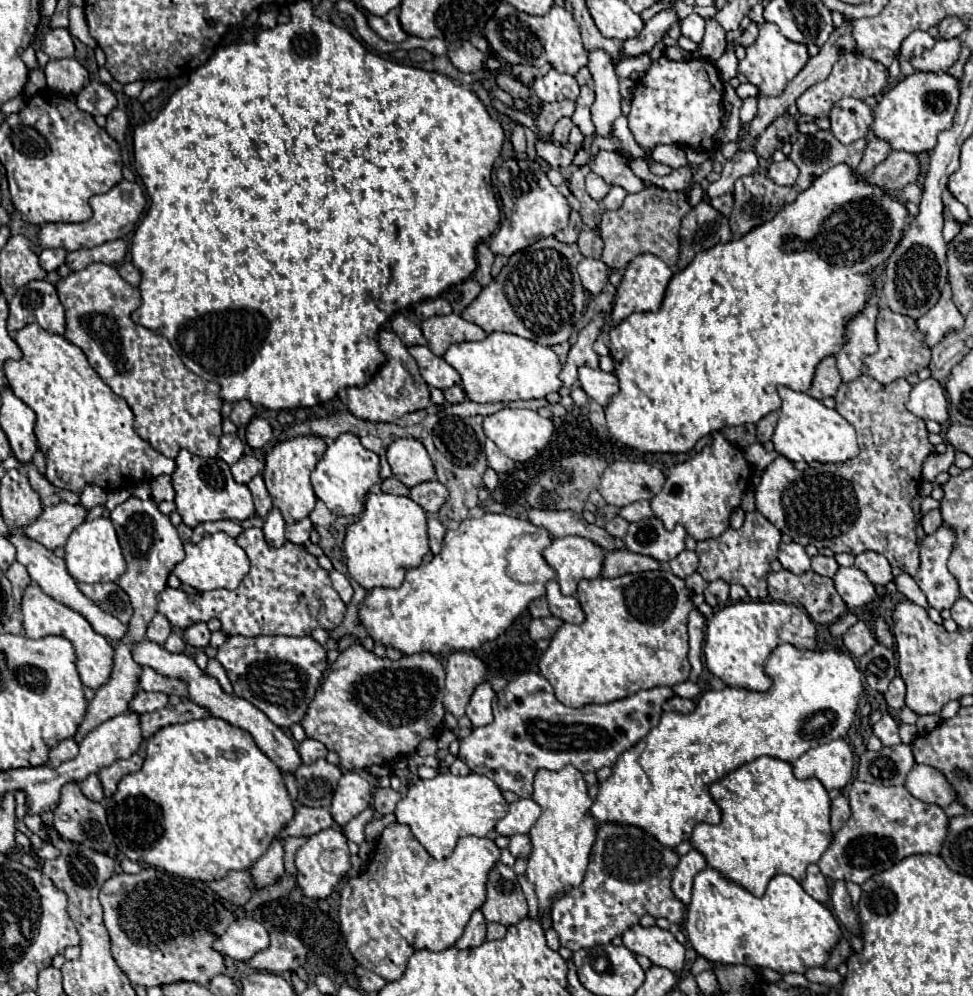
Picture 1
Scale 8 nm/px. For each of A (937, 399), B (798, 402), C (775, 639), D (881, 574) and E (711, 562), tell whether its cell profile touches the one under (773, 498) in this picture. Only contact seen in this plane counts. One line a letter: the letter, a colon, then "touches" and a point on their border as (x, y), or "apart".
A: touches (909, 410)
B: touches (856, 439)
C: apart
D: touches (877, 552)
E: touches (769, 520)

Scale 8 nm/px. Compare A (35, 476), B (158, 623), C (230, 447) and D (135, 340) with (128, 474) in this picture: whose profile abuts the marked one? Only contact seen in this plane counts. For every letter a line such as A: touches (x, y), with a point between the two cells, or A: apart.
A: touches (60, 487)
B: apart
C: apart
D: touches (119, 396)

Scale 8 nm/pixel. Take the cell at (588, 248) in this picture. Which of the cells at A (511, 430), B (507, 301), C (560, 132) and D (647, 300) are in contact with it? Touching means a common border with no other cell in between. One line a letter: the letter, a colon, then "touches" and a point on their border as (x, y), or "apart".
A: apart
B: touches (579, 249)
C: apart
D: apart

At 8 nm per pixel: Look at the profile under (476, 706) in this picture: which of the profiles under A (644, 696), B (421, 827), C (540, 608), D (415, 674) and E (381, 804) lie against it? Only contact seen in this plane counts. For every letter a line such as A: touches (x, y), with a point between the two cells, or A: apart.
A: touches (492, 713)
B: apart
C: apart
D: apart
E: apart

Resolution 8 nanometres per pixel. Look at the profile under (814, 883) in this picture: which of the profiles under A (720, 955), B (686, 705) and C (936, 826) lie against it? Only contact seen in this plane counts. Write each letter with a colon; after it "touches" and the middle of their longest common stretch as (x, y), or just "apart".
A: touches (812, 896)
B: apart
C: touches (823, 874)

